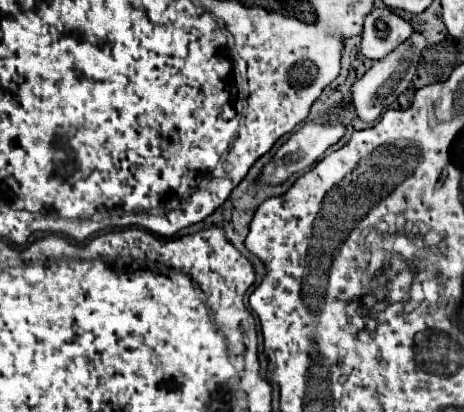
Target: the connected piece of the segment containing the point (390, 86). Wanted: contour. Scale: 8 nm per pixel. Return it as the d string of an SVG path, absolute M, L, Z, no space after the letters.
M413 31L413 35L407 41L403 41L399 47L395 47L395 51L391 51L391 55L375 61L375 65L353 85L351 103L357 109L359 119L363 119L363 121L377 119L381 115L381 111L387 105L391 105L409 87L409 83L411 83L411 79L415 75L421 51L425 47L427 47L427 39L419 31Z

